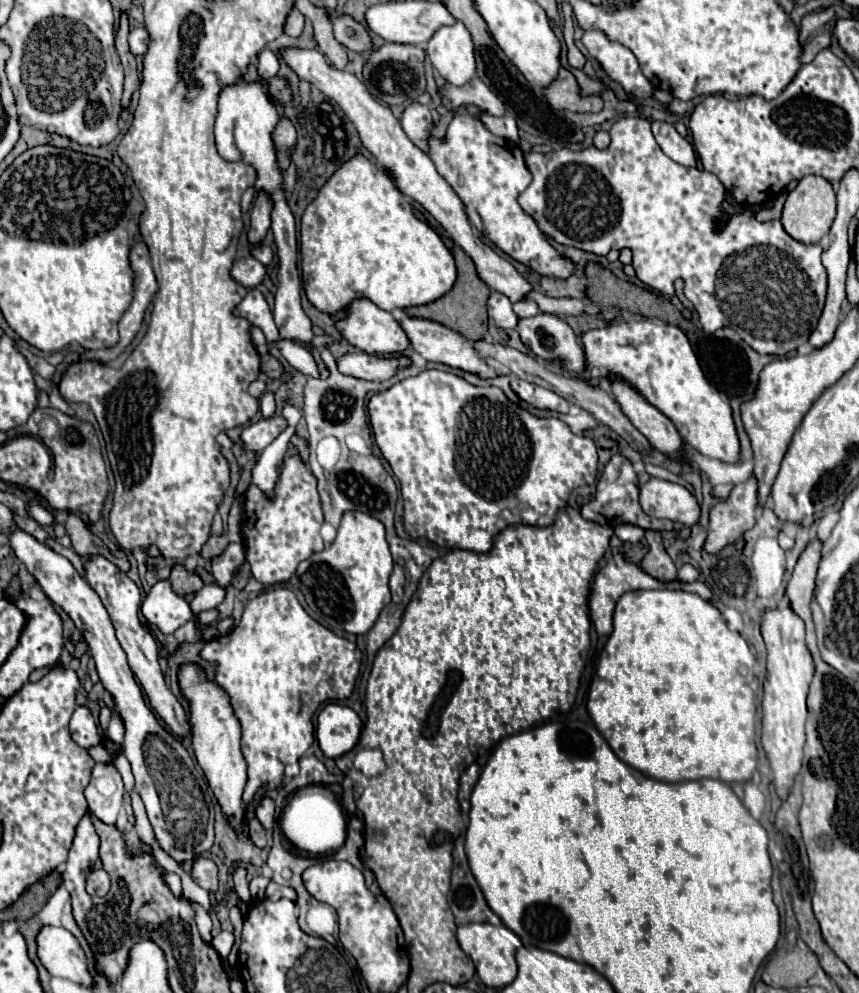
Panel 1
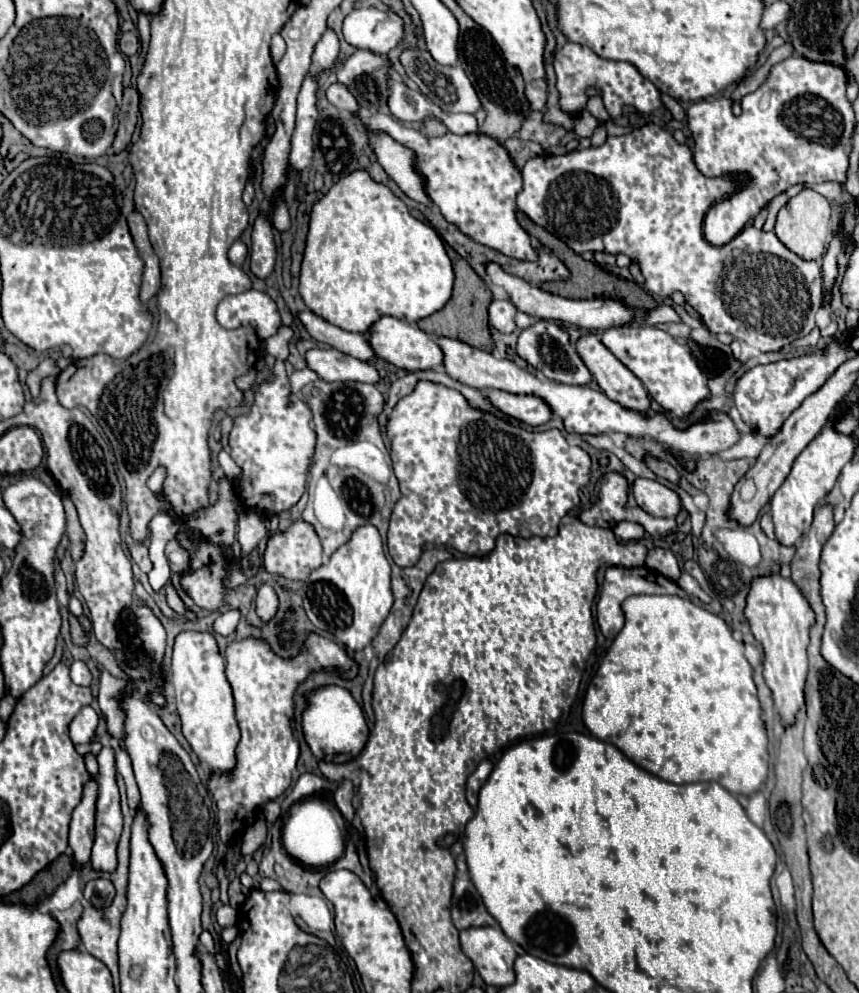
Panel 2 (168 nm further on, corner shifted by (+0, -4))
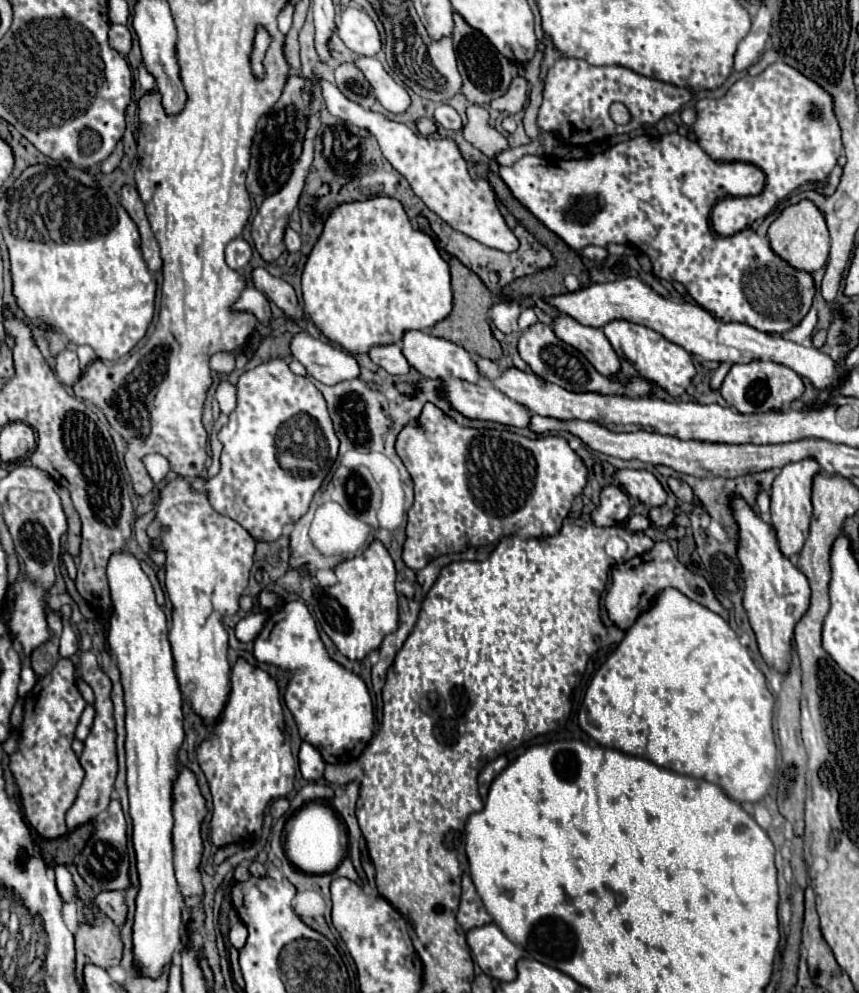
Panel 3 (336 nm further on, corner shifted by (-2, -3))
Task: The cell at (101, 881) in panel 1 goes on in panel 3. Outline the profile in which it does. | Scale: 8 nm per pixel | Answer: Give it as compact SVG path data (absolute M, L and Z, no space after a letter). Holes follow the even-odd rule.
M101 891L95 895L95 903L109 919L113 919L115 925L123 925L127 907L125 907L125 897L121 891Z

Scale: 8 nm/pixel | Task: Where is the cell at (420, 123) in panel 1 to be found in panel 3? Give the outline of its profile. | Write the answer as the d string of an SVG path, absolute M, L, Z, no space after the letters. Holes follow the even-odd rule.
M361 57L355 65L365 73L371 87L375 89L377 101L391 113L403 113L409 107L409 97L401 97L401 85L385 71L377 57Z

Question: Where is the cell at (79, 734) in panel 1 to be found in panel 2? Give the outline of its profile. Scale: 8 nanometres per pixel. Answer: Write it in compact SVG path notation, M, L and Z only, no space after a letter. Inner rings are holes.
M85 706L71 722L71 740L73 744L87 744L95 736L99 716L91 706Z

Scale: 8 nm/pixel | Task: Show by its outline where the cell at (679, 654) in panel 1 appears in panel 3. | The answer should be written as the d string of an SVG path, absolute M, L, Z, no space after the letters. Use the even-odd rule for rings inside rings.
M663 589L657 593L653 605L641 613L637 617L637 621L633 623L633 627L629 627L625 631L623 641L617 645L617 649L613 651L613 655L599 667L599 671L595 673L587 687L585 699L583 699L583 709L581 709L581 729L593 737L601 747L611 747L611 749L619 749L627 755L635 755L641 759L647 759L659 767L665 767L669 771L681 773L681 775L689 775L689 777L699 777L699 779L707 779L715 785L719 785L731 799L735 799L737 803L755 803L759 799L765 797L775 769L777 769L777 747L775 747L775 737L773 737L773 695L767 689L765 677L763 673L755 667L749 649L745 645L739 643L737 633L729 627L729 623L719 617L717 613L709 611L707 607L687 599L685 595L681 595L675 589Z

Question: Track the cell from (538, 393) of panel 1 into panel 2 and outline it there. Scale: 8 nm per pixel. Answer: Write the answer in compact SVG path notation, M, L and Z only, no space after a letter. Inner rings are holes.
M487 390L485 396L497 410L529 426L541 426L553 418L551 408L537 396L515 396L503 390Z

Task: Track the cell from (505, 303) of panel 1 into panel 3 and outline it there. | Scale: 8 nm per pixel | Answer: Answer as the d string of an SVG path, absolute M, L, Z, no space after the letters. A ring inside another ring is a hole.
M499 301L491 307L491 319L495 327L503 333L511 333L513 325L517 323L517 317L521 313L521 307L515 301Z

